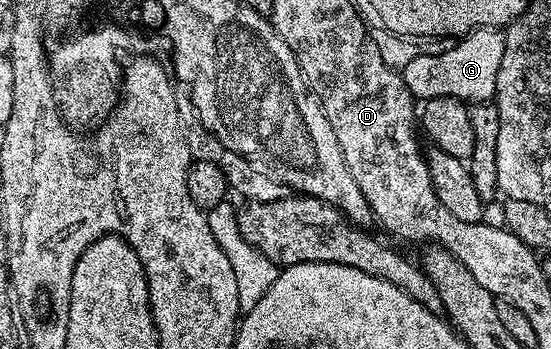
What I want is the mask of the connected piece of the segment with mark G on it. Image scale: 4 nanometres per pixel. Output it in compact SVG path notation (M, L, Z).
M476 27L467 32L449 49L449 53L413 57L401 72L409 93L416 100L433 97L453 97L464 103L486 103L494 100L497 89L497 69L505 53L505 34L493 27Z

